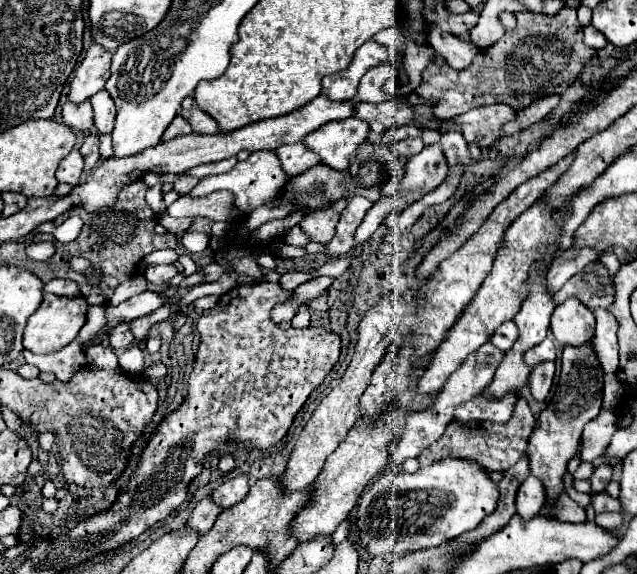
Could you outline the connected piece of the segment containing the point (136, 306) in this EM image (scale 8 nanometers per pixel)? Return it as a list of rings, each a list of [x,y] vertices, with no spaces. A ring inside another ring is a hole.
[[[146,290],[146,292],[138,294],[138,296],[132,296],[130,300],[122,302],[122,304],[118,304],[118,306],[108,306],[108,308],[106,308],[106,324],[104,324],[90,340],[82,342],[82,348],[86,350],[86,348],[90,348],[90,346],[94,346],[94,344],[100,344],[100,340],[102,340],[112,328],[116,328],[118,324],[128,324],[128,322],[132,322],[132,320],[136,320],[136,318],[142,318],[142,316],[154,312],[156,308],[160,308],[162,304],[164,304],[164,300],[160,298],[158,292]]]

